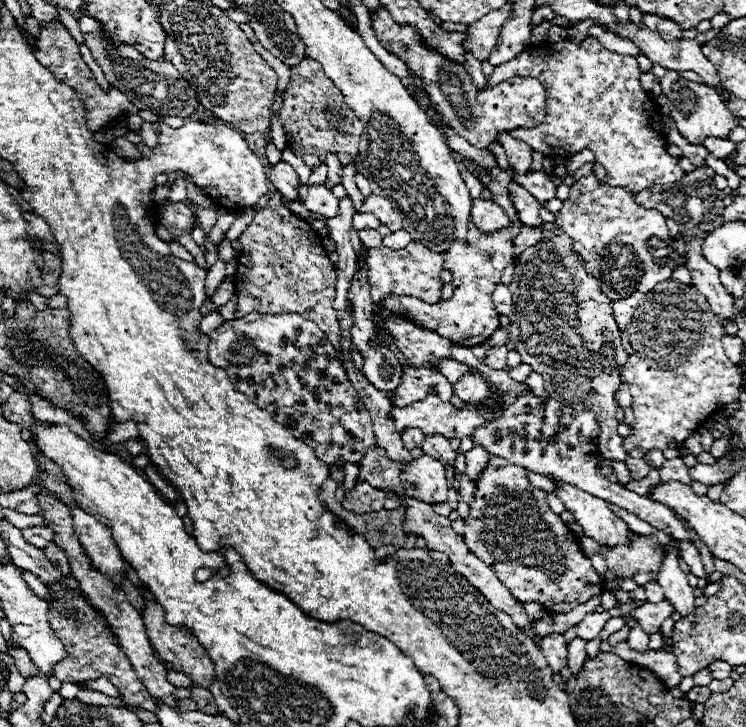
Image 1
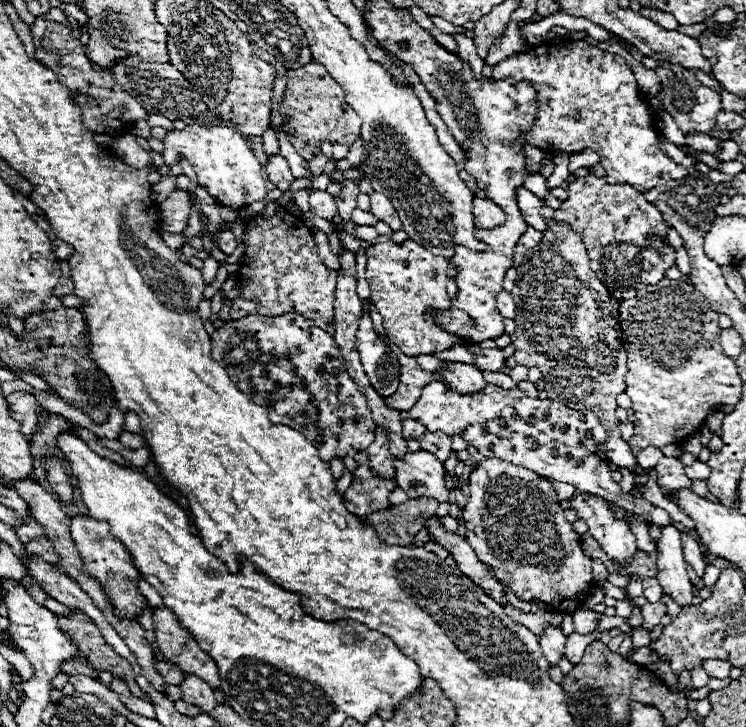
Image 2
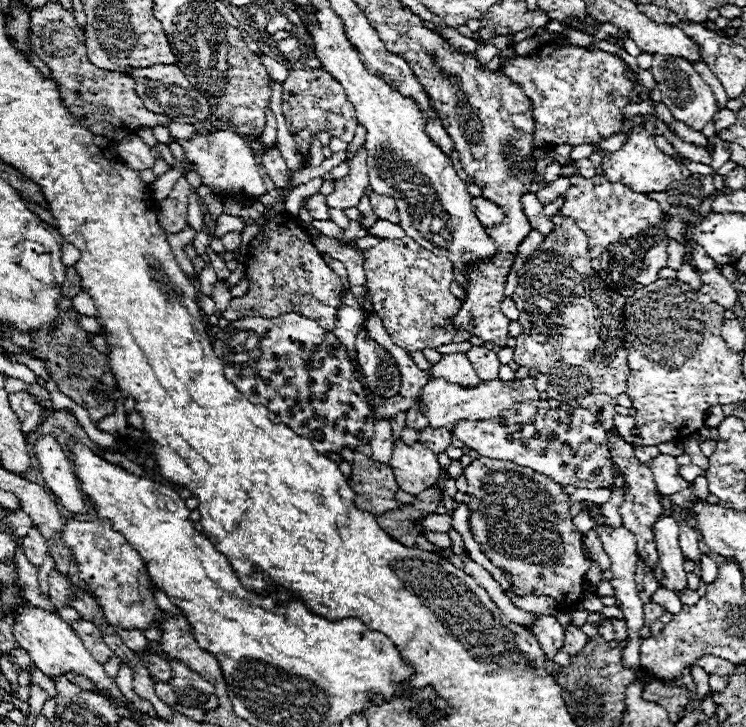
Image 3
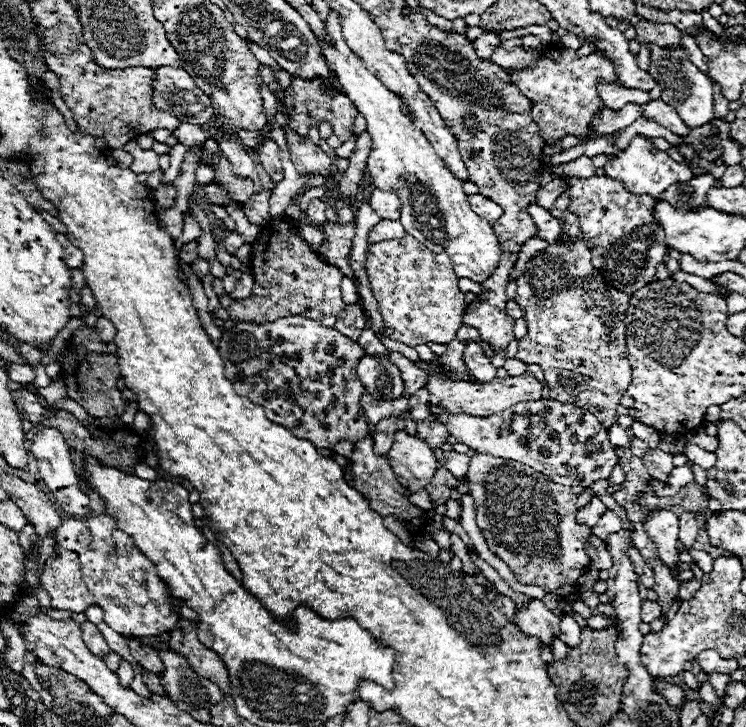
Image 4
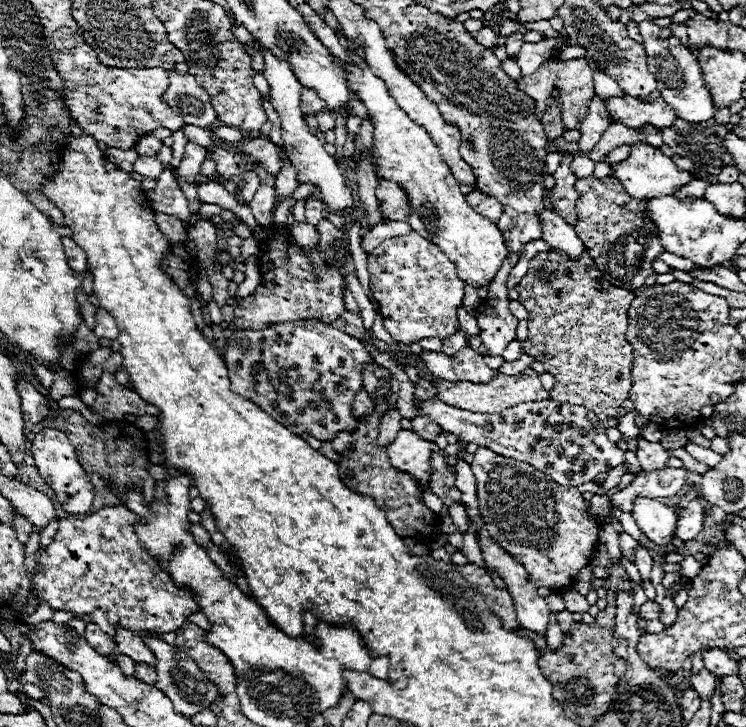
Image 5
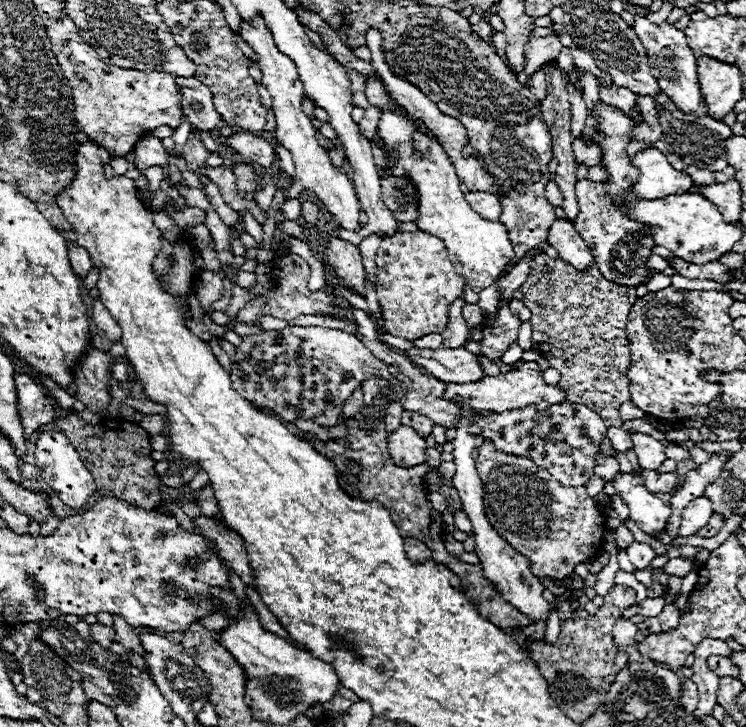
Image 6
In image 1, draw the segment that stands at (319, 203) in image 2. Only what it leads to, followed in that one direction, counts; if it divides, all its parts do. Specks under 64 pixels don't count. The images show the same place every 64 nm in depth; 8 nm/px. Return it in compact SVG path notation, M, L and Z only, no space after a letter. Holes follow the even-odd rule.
M324 184L308 186L308 196L304 206L326 218L334 218L338 214L338 200L332 196L332 190L326 188Z

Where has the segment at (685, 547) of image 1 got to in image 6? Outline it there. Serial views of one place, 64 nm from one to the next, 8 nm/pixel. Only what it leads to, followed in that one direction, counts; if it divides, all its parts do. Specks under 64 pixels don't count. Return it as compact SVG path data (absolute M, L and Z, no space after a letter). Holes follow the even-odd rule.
M706 496L696 498L682 512L682 524L678 528L678 534L680 536L694 536L700 528L704 528L708 524L712 512L714 512L712 502Z

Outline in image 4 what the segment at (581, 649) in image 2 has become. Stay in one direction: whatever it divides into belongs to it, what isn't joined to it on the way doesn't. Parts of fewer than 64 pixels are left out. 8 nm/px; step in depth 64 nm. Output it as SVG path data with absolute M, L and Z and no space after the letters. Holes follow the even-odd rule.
M566 614L566 616L562 618L562 622L560 622L560 632L562 632L560 640L562 640L568 648L580 646L580 626L576 624L576 620L574 620L570 614Z

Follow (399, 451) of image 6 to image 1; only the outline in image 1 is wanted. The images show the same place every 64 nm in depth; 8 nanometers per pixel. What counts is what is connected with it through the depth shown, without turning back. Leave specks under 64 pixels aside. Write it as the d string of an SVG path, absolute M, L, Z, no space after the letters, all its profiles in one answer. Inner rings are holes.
M424 454L422 458L414 460L410 470L402 470L402 484L408 492L408 496L418 498L420 502L426 504L440 504L446 502L448 496L448 478L446 478L446 468Z

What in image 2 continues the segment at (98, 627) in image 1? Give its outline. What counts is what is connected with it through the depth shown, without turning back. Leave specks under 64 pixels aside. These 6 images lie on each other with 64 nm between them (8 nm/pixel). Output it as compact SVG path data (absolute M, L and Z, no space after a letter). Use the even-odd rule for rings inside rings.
M74 610L70 612L70 616L58 616L58 626L62 626L62 630L66 630L66 634L70 634L70 638L74 638L74 642L78 642L78 658L76 660L70 660L70 662L64 662L60 666L60 672L62 674L68 674L68 676L74 676L74 674L84 674L84 676L90 676L90 678L98 678L100 672L112 672L114 678L120 678L128 684L130 688L130 694L136 696L136 698L142 698L146 702L152 702L150 696L136 686L136 678L134 678L134 672L132 672L132 666L130 662L126 662L126 658L122 658L120 654L116 654L104 640L100 628L94 624L92 618L86 618L86 614L82 614L80 610Z

